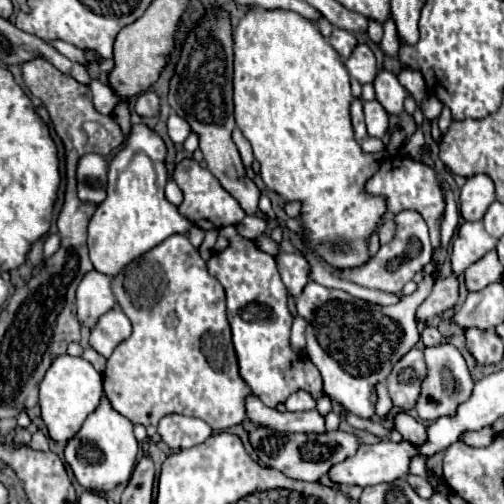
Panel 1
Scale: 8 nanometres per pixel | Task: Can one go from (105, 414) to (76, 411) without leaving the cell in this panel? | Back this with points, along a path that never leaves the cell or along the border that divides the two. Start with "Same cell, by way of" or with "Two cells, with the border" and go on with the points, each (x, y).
Two cells, with the border (65, 445), (67, 440), (71, 439), (71, 436), (76, 436), (86, 417), (98, 407), (103, 394)

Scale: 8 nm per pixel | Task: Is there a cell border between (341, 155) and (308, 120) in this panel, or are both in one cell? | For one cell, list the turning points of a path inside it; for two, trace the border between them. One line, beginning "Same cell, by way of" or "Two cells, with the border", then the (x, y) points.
Same cell, by way of (318, 140)

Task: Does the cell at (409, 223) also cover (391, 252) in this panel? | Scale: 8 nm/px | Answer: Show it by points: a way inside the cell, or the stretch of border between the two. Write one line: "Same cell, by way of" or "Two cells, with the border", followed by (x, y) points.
Same cell, by way of (404, 239)

